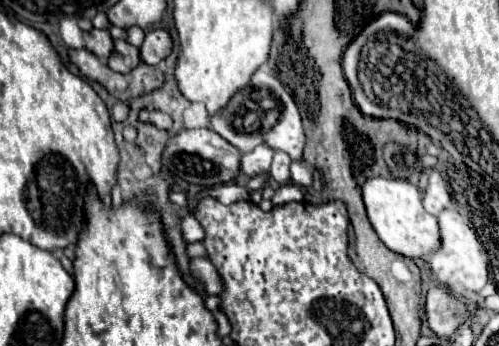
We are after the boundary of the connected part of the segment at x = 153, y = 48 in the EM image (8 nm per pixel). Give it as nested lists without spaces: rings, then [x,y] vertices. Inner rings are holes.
[[[155,28],[155,30],[149,30],[145,34],[145,40],[139,48],[141,52],[141,60],[145,64],[159,64],[171,50],[171,38],[169,38],[169,32],[167,30],[161,30],[161,28]]]

